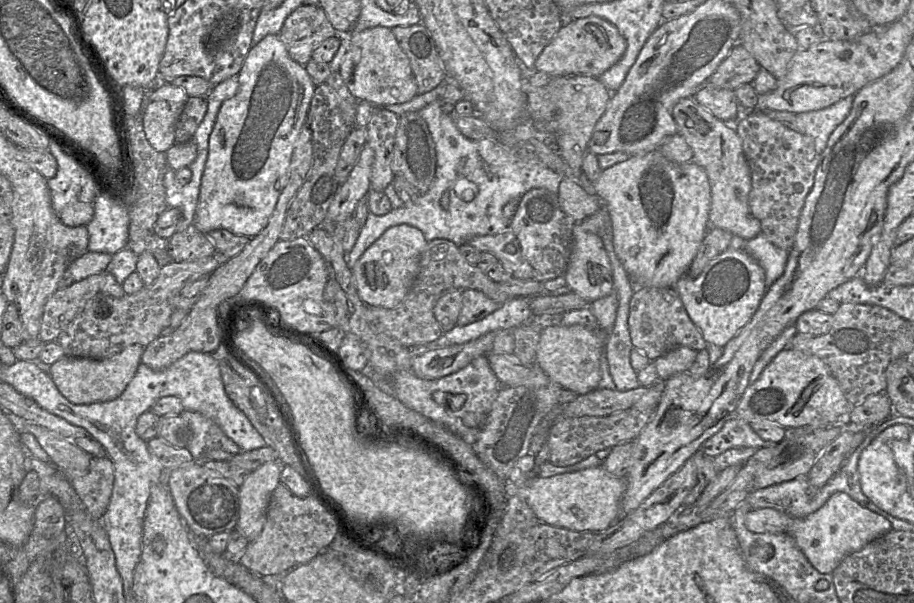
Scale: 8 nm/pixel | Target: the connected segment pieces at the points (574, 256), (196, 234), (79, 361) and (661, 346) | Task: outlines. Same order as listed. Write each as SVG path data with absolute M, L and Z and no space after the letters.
M575 223L573 227L572 250L563 276L570 291L589 303L614 291L613 271L601 238L597 234L584 231L579 223Z
M194 223L183 231L177 231L168 242L170 257L175 262L199 260L216 253L212 240Z
M133 344L105 359L67 357L51 365L49 375L61 394L71 403L85 405L118 398L133 379L145 347Z
M637 287L629 303L628 329L633 347L650 361L678 346L686 346L696 351L707 348L702 334L689 318L680 297L671 287Z

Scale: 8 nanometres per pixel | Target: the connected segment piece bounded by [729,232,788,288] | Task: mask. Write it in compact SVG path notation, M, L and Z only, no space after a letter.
M762 232L749 240L734 236L729 247L747 252L760 264L765 271L767 288L784 273L788 251L773 245Z

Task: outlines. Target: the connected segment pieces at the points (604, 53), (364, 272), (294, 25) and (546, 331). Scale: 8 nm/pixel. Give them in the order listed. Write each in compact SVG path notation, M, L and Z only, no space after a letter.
M598 16L566 21L536 59L534 68L550 76L588 75L599 77L624 55L625 38L607 20Z
M400 224L386 230L357 260L351 273L361 300L368 306L396 308L410 291L427 240L416 227Z
M302 5L285 20L279 33L290 58L300 65L312 59L313 51L326 39L338 35L319 5Z
M582 325L548 326L541 330L536 349L539 367L549 378L575 395L584 395L598 388L600 361L606 348L608 333L599 329L593 331Z

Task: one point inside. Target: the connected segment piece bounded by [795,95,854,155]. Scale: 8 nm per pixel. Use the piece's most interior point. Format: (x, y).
(819, 125)

